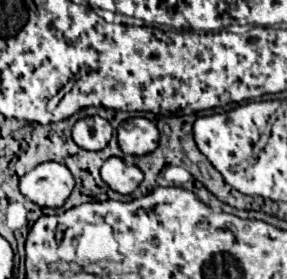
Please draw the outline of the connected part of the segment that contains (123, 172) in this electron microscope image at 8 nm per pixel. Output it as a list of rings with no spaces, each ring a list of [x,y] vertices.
[[[110,158],[100,170],[102,180],[118,194],[132,194],[142,182],[142,172],[138,166],[128,166],[120,158]]]

